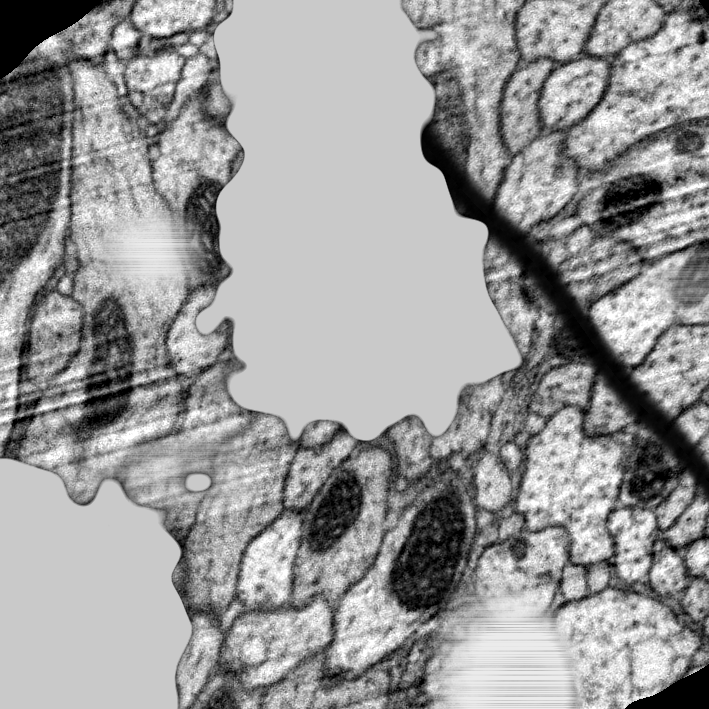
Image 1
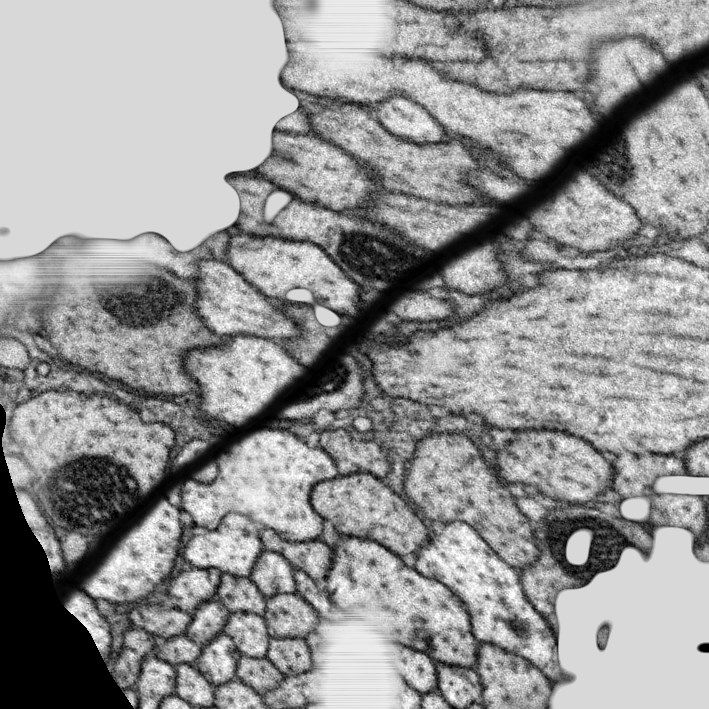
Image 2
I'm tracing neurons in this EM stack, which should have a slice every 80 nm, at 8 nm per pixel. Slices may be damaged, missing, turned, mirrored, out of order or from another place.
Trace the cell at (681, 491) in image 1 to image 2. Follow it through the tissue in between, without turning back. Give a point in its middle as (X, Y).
(272, 573)

